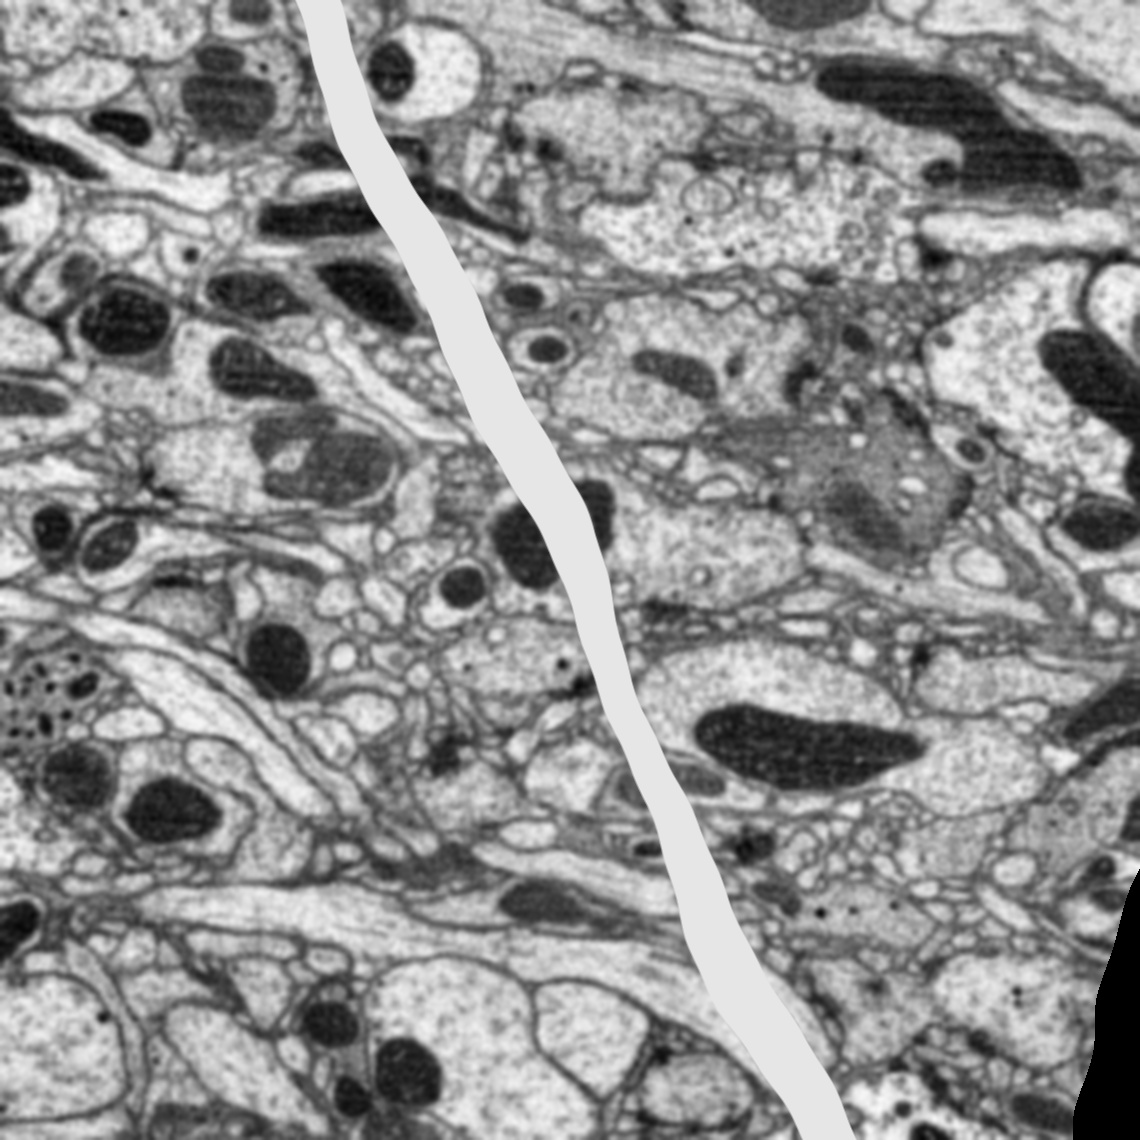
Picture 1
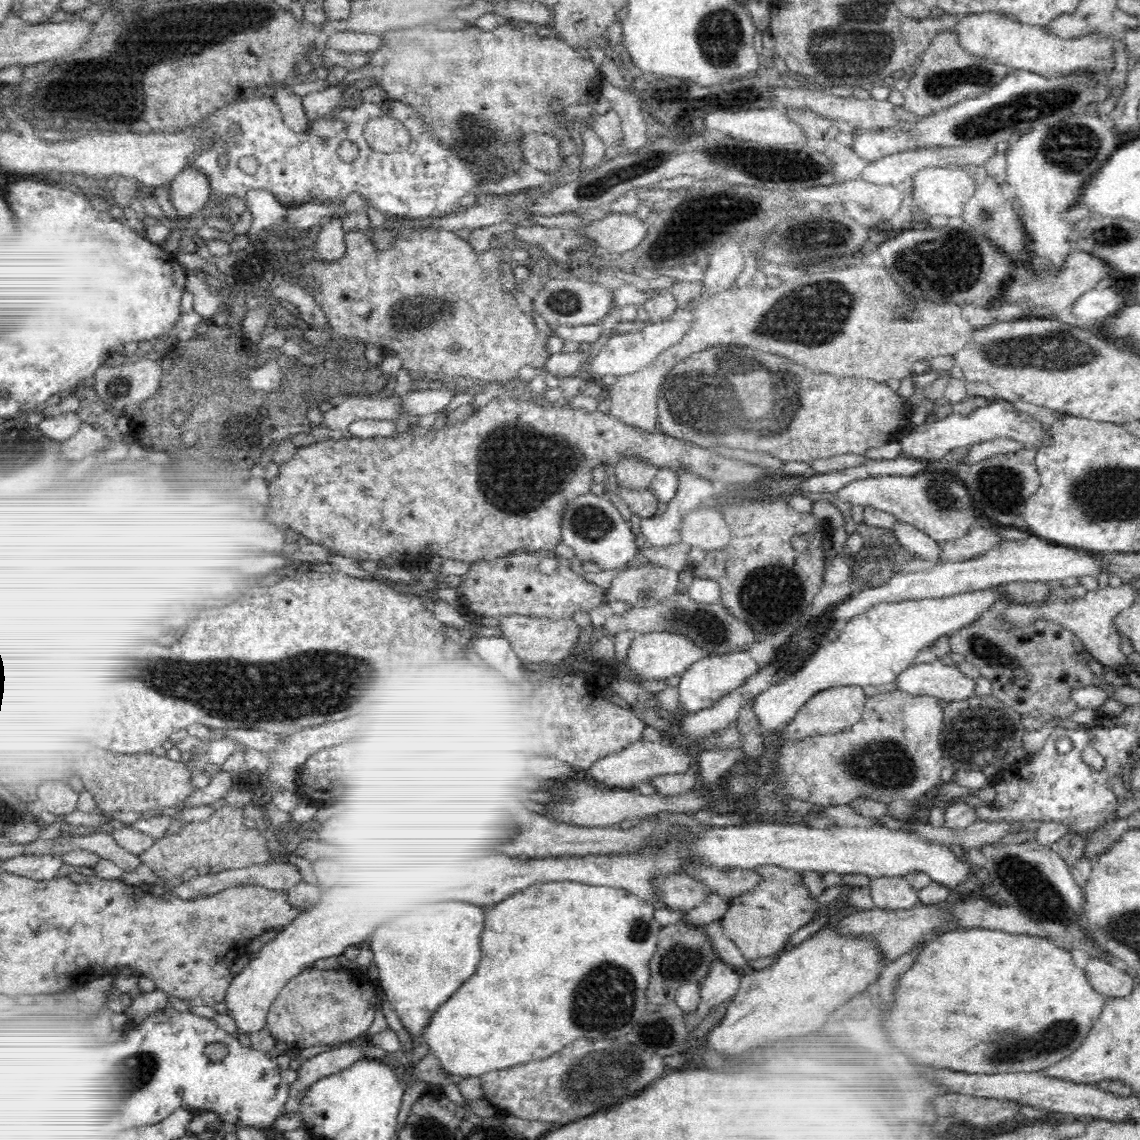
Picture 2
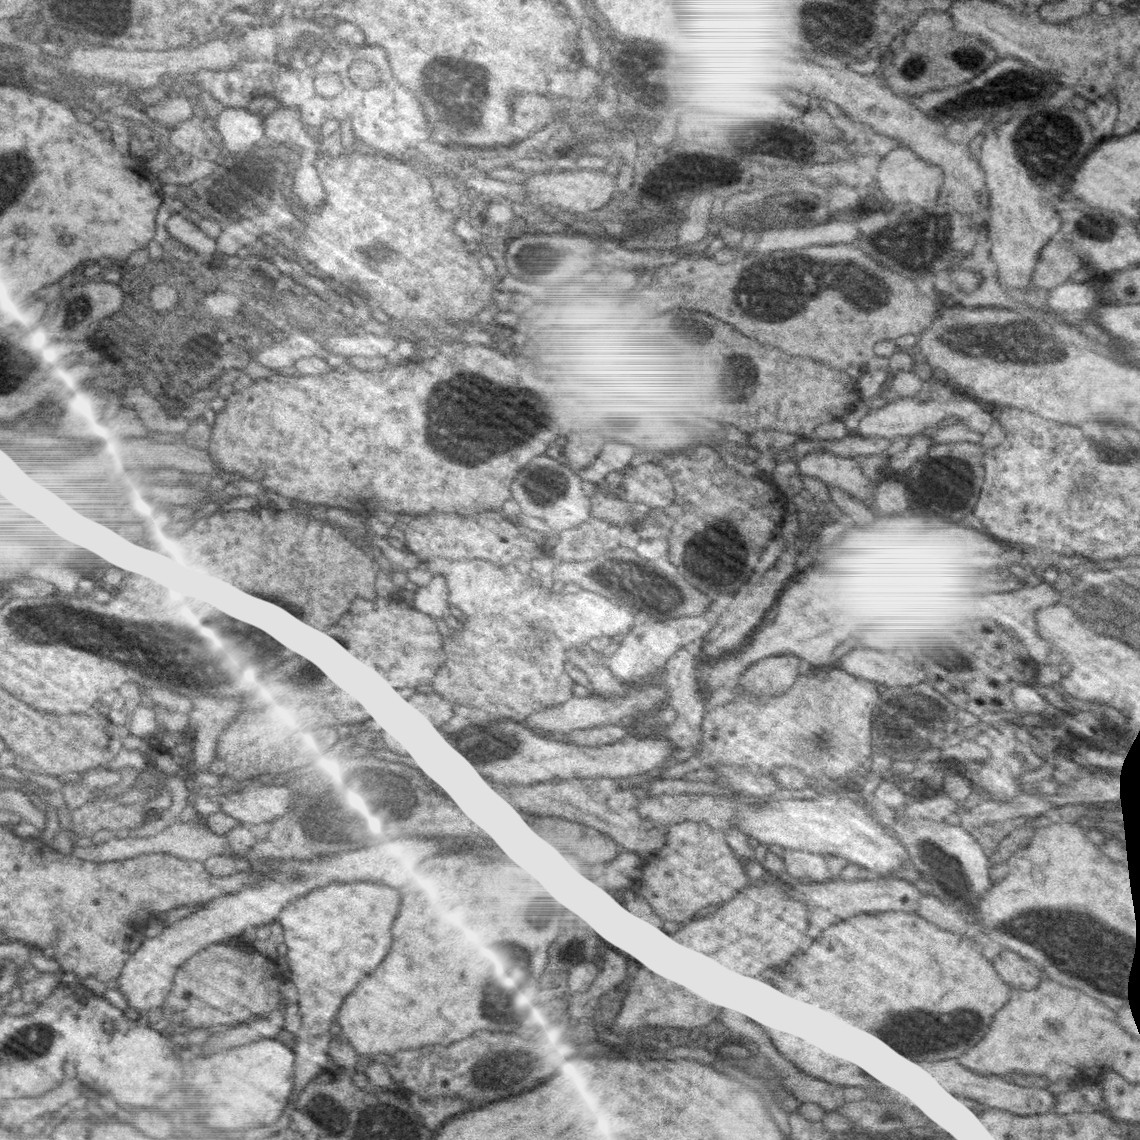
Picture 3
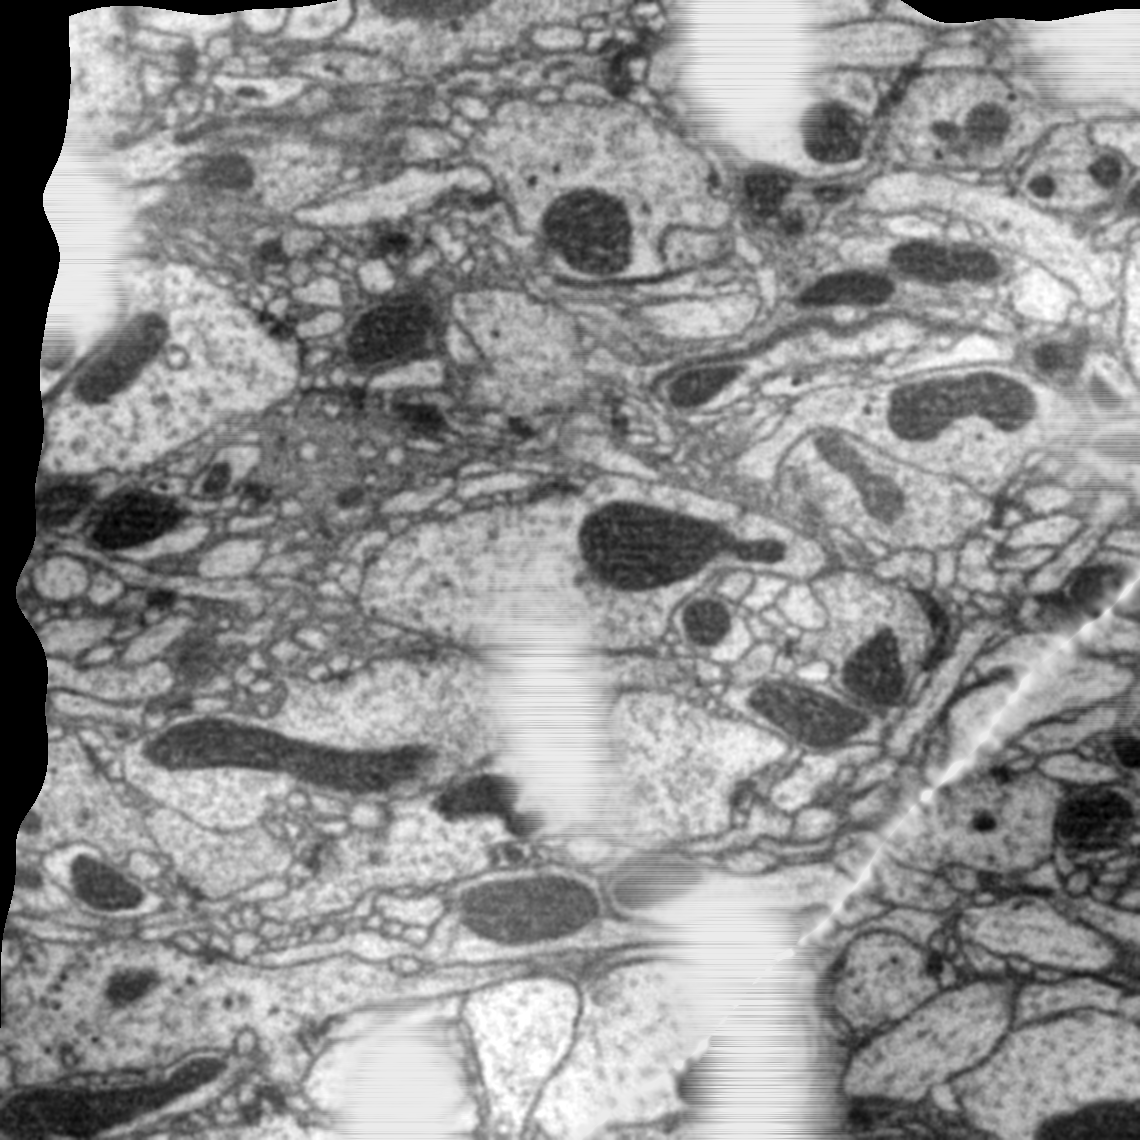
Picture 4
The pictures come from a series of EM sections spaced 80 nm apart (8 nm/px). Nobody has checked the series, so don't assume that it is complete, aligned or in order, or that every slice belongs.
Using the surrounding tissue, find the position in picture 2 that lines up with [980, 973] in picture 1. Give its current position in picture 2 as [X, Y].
[89, 900]

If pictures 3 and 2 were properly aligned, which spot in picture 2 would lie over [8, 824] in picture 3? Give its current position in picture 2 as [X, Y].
[92, 867]

